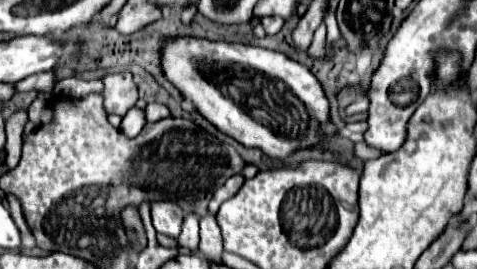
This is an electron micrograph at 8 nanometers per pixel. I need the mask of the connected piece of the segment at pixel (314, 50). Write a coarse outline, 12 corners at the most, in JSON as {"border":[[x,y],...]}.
{"border":[[319,25],[308,54],[324,59],[326,50],[326,25]]}

